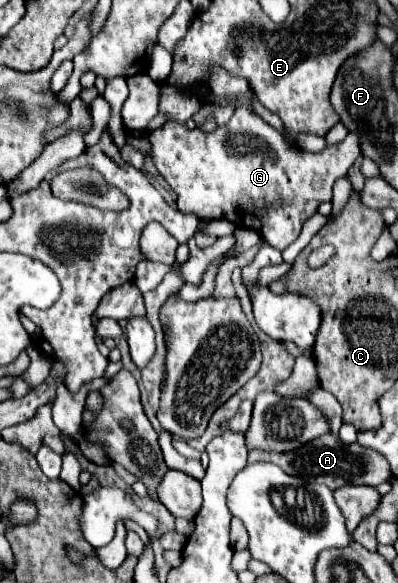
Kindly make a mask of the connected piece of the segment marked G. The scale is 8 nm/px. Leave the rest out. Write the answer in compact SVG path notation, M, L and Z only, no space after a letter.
M235 109L229 123L217 127L213 133L203 133L201 129L189 129L179 123L165 123L163 127L149 133L153 145L153 163L163 175L163 179L177 193L177 207L183 213L193 213L199 219L225 219L235 227L257 231L269 245L283 251L301 233L303 223L317 213L319 203L331 201L333 183L347 175L347 169L355 163L359 153L357 135L349 133L341 143L327 145L319 153L309 153L293 147L285 137L265 123L259 115L249 109Z

